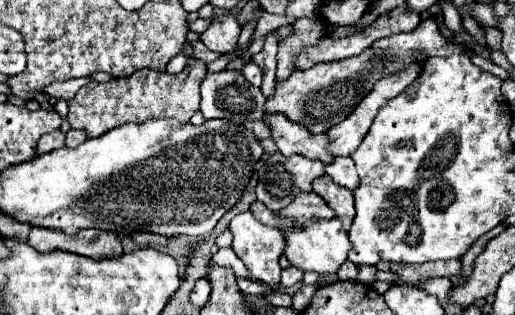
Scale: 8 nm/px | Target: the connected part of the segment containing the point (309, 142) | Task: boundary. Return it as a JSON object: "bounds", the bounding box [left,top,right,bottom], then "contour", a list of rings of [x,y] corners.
{"bounds":[264,115,334,165],"contour":[[[264,115],[264,121],[272,127],[272,139],[284,157],[300,153],[310,159],[320,159],[324,165],[334,161],[334,155],[326,149],[326,135],[312,135],[302,125],[290,123],[284,115]]]}

